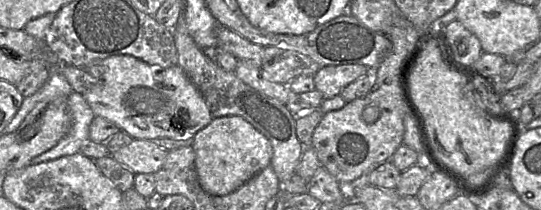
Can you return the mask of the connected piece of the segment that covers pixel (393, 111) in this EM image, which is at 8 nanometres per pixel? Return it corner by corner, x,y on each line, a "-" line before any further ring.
411,22
406,26
391,26
385,34
392,45
390,52
375,69
369,69
376,77
373,89
367,95
347,102
341,109
323,114
316,126
311,146
316,150
321,164
341,185
365,177
374,167
391,160
403,144
403,120
407,109
401,97
398,73
418,31
423,29
416,29

